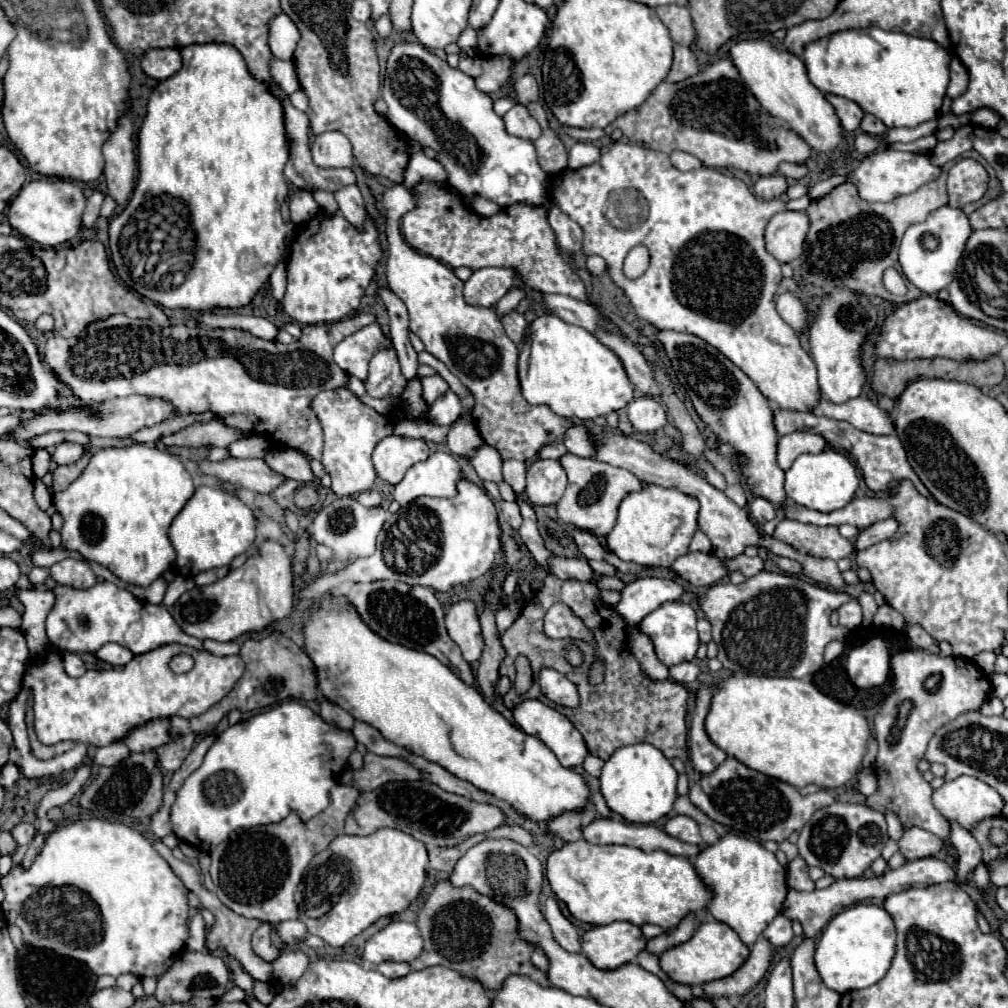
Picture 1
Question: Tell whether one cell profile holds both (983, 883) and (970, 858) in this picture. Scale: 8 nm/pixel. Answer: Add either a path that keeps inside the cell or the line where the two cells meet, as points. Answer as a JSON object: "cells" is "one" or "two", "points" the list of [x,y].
{"cells":"two","points":[[971,881],[972,872],[974,872],[974,870],[983,862]]}

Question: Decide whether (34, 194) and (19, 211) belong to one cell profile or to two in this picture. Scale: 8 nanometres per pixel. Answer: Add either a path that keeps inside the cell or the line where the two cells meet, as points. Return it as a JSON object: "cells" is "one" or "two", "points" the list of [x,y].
{"cells":"one","points":[[24,202]]}

